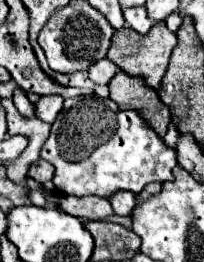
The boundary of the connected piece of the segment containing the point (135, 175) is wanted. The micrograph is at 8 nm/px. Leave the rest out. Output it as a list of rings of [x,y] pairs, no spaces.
[[[84,95],[66,99],[62,111],[52,123],[50,137],[42,147],[42,159],[50,161],[56,167],[54,173],[54,191],[58,195],[74,195],[74,197],[102,197],[110,199],[116,191],[130,191],[138,195],[148,183],[164,183],[172,181],[172,169],[176,165],[176,151],[168,149],[164,141],[140,119],[138,111],[120,111],[112,99],[100,99],[96,95]]]

